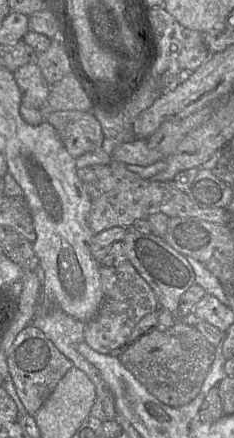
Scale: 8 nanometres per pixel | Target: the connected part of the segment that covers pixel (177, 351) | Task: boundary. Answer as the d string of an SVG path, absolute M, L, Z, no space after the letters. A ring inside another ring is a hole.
M176 321L166 330L155 329L143 334L117 358L154 397L166 405L180 407L190 403L199 394L214 353L215 346L195 326Z

